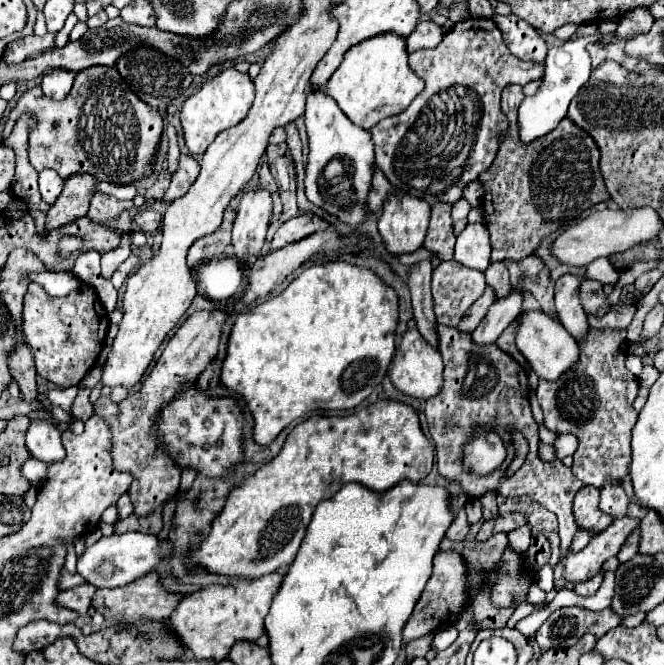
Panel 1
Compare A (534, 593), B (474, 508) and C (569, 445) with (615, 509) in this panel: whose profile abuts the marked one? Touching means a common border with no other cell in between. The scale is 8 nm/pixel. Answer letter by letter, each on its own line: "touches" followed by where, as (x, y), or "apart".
A: apart
B: apart
C: apart

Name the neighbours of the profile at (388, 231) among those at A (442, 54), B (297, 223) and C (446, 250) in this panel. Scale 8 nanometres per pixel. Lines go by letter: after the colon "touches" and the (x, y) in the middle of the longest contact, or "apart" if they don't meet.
A: touches (415, 197)
B: apart
C: touches (427, 226)

